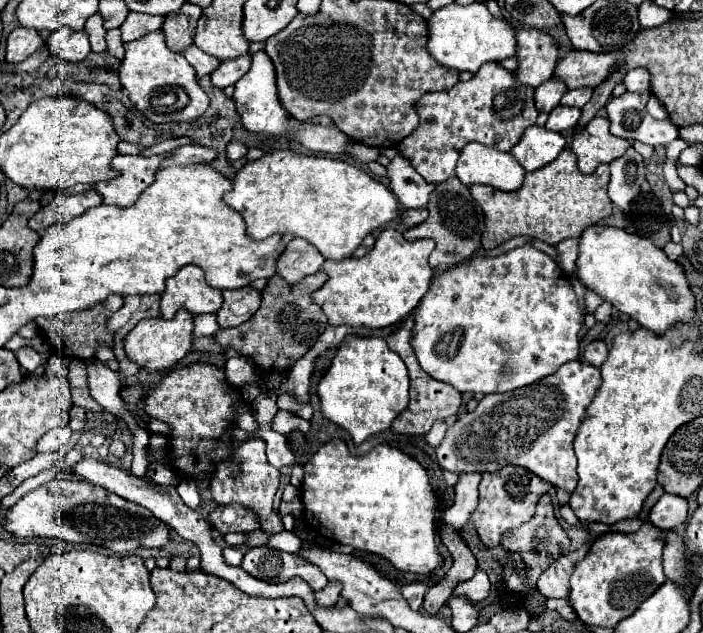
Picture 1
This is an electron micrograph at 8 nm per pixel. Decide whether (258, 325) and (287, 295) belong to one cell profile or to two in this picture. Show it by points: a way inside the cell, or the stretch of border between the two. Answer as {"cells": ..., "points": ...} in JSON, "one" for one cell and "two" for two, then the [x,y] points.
{"cells":"one","points":[[273,314]]}

